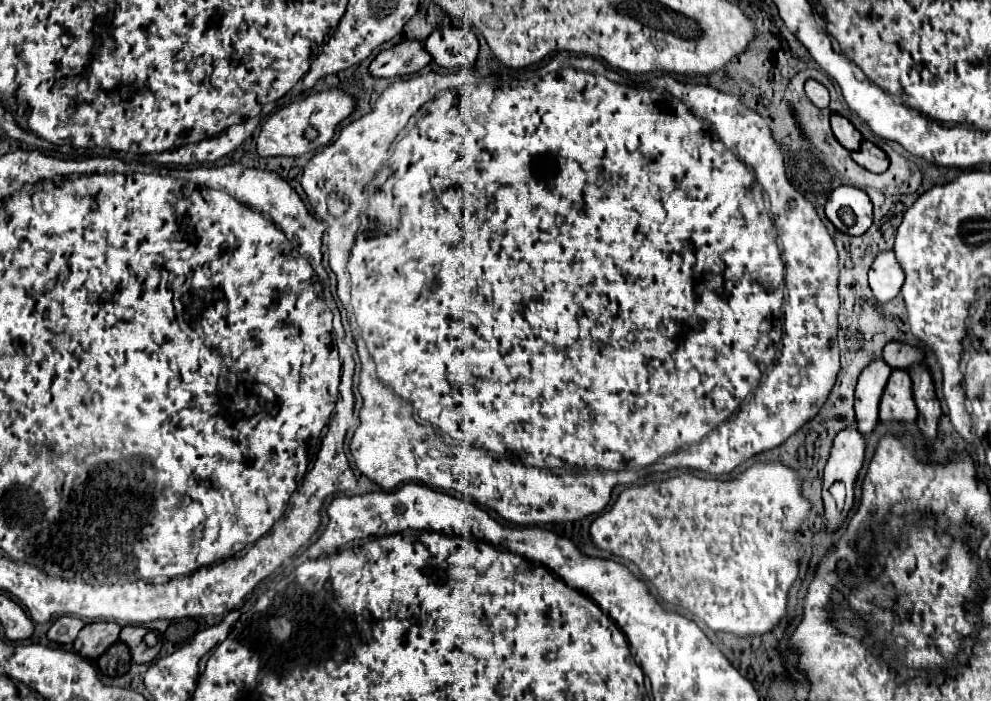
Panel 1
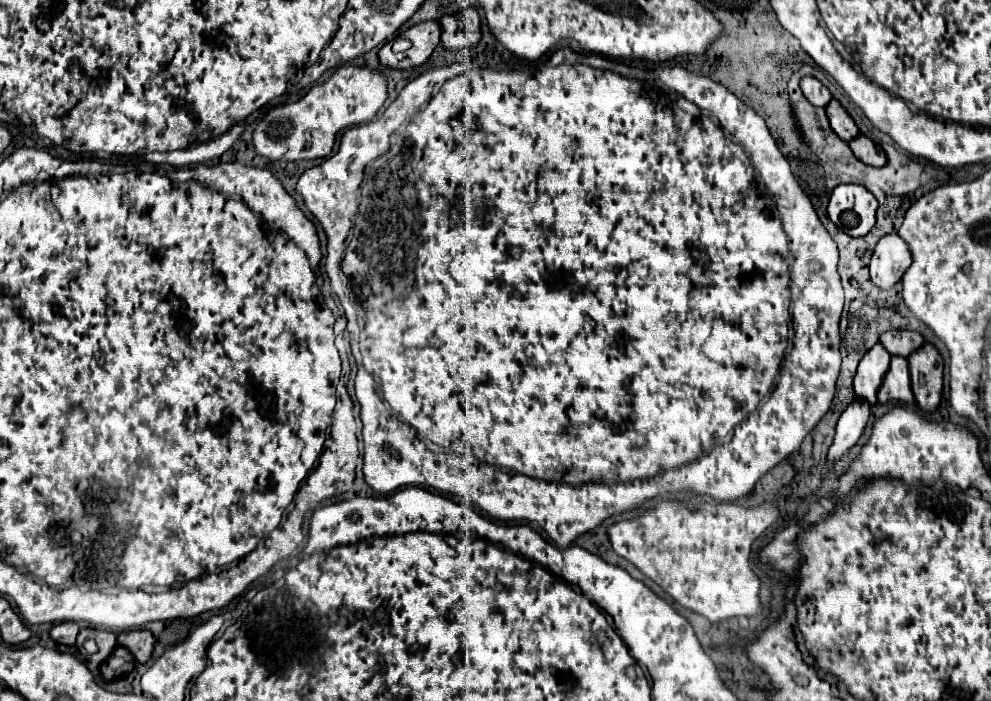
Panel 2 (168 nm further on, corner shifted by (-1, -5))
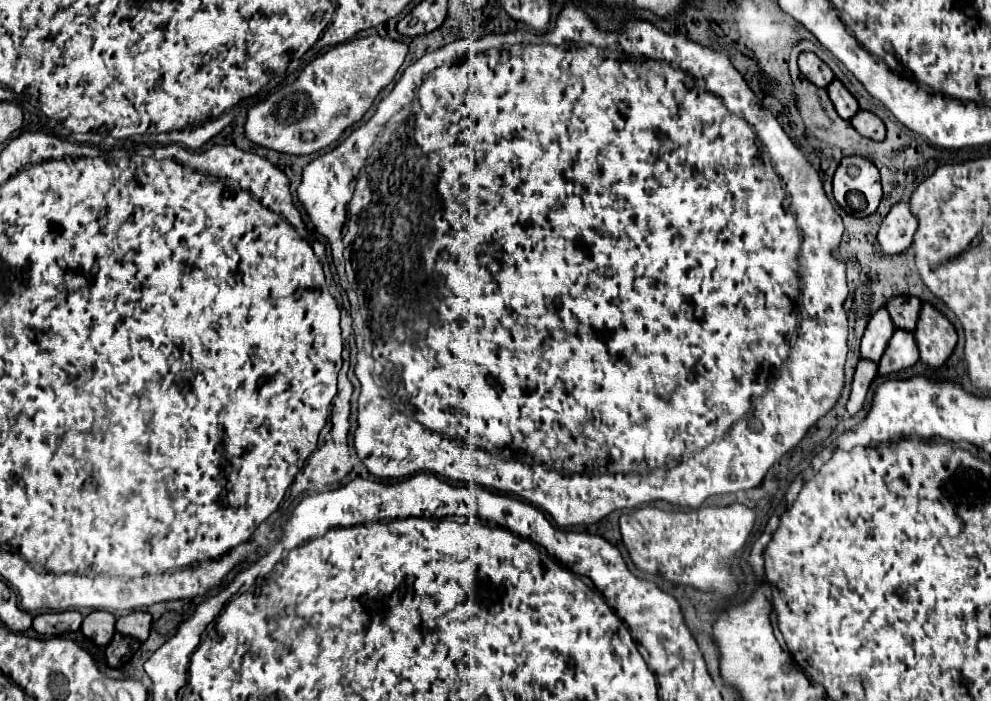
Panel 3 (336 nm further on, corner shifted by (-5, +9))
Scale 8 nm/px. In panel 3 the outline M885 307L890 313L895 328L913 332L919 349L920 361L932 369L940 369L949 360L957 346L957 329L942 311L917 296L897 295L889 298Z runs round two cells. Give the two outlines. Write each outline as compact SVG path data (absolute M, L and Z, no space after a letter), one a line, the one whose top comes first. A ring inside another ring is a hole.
M897 295L889 298L885 307L890 313L895 328L913 332L920 315L922 301L917 296Z
M922 301L918 323L913 331L920 361L932 369L940 369L957 346L957 329L942 311Z

